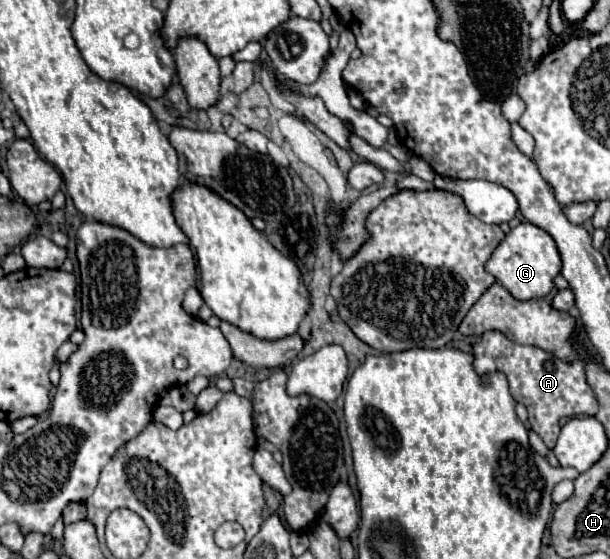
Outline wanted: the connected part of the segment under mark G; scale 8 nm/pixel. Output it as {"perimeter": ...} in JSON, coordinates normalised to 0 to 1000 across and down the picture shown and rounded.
{"perimeter":[[[872,399],[846,403],[830,428],[810,445],[807,460],[797,470],[797,485],[823,506],[839,531],[862,538],[862,535],[889,535],[908,517],[908,496],[918,488],[921,467],[908,428],[885,406]]]}

